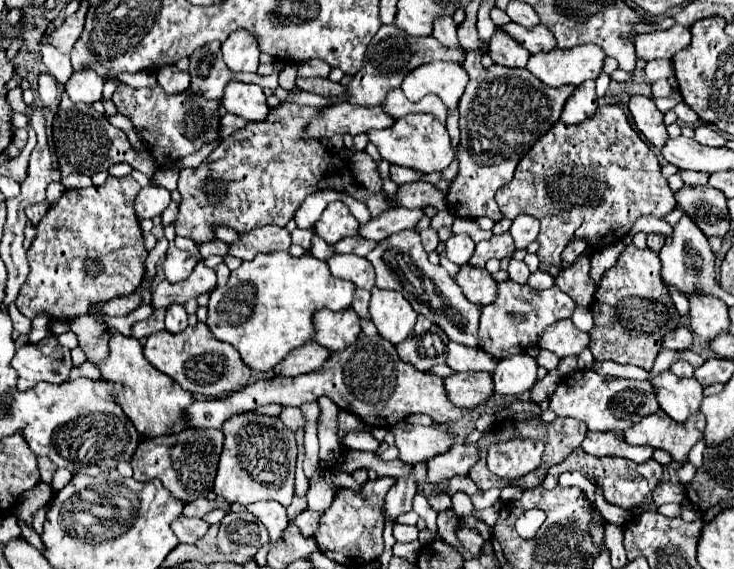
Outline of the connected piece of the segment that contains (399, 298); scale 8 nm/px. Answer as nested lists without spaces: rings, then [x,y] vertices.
[[[373,287],[371,295],[373,297],[371,297],[369,313],[381,337],[385,337],[395,345],[407,339],[407,335],[411,335],[417,321],[417,313],[411,307],[411,303],[403,295],[399,295],[399,291],[391,291],[391,289]]]

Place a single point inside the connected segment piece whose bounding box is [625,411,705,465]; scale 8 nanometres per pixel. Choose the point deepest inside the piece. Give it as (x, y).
(659, 430)

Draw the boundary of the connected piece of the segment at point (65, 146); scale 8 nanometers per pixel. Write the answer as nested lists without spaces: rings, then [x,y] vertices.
[[[67,95],[61,97],[59,111],[53,119],[53,143],[55,143],[55,155],[59,161],[61,177],[73,173],[93,177],[99,171],[107,171],[115,163],[129,163],[133,169],[139,169],[149,177],[157,171],[155,161],[151,157],[145,157],[143,153],[133,151],[133,147],[127,143],[127,135],[121,129],[113,127],[105,115],[95,113],[91,105],[71,103]]]

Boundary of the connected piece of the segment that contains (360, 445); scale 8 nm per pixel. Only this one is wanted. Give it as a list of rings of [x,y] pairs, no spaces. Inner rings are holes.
[[[353,431],[345,437],[343,441],[349,449],[359,449],[359,451],[377,451],[379,449],[379,441],[365,431]]]

